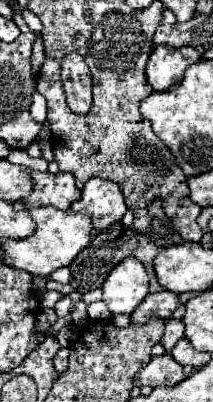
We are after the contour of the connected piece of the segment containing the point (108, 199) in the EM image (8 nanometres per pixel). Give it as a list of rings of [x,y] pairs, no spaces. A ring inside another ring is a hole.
[[[90,178],[82,188],[82,198],[72,204],[74,212],[88,212],[92,214],[94,226],[104,230],[114,222],[122,220],[124,212],[128,210],[124,204],[124,196],[120,186],[112,180]]]

